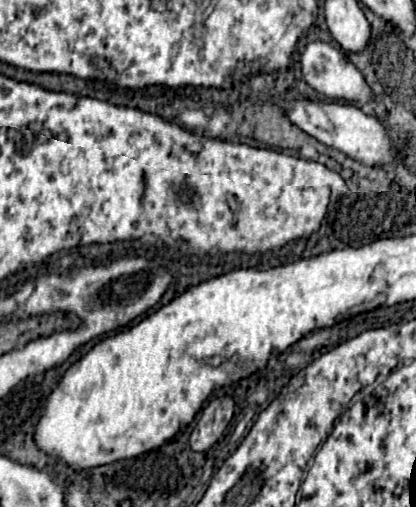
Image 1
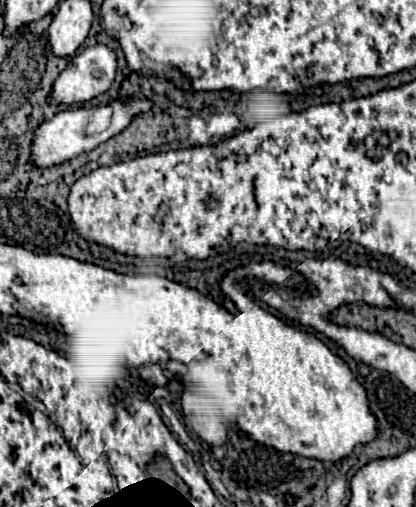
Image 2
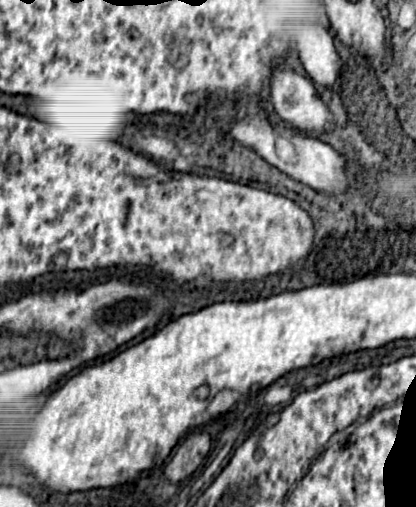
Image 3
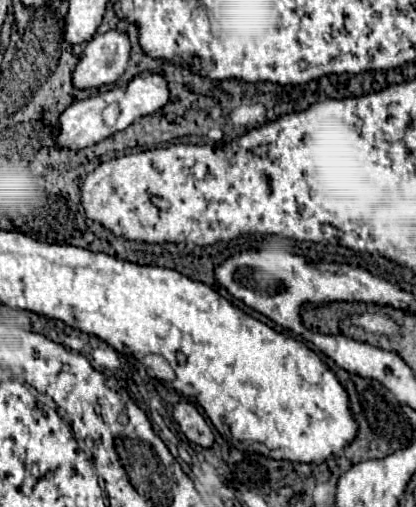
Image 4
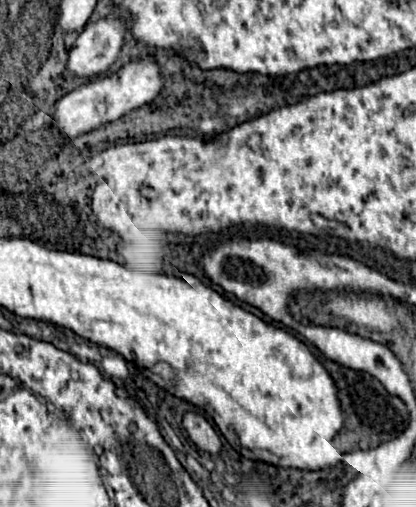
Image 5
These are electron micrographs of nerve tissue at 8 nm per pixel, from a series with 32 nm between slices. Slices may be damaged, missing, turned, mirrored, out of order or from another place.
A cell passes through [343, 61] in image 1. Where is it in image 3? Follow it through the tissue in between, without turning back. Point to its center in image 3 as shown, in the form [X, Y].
[294, 99]

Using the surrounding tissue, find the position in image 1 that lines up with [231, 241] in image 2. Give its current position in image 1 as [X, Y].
[165, 233]

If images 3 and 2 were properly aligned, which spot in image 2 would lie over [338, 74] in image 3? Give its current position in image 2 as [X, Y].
[52, 42]

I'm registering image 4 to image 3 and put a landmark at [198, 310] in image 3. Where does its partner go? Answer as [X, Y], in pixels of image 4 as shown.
[190, 277]

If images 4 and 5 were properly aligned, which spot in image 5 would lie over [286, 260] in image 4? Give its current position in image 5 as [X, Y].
[277, 251]

